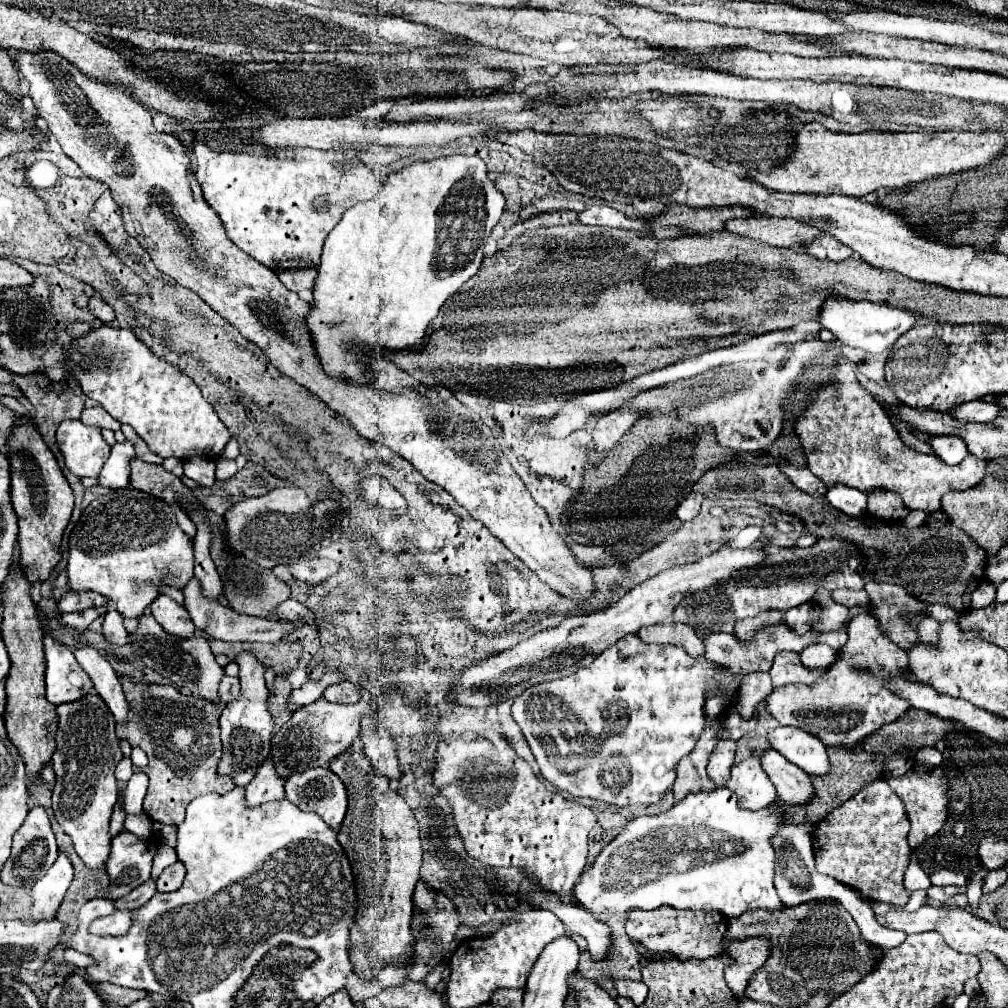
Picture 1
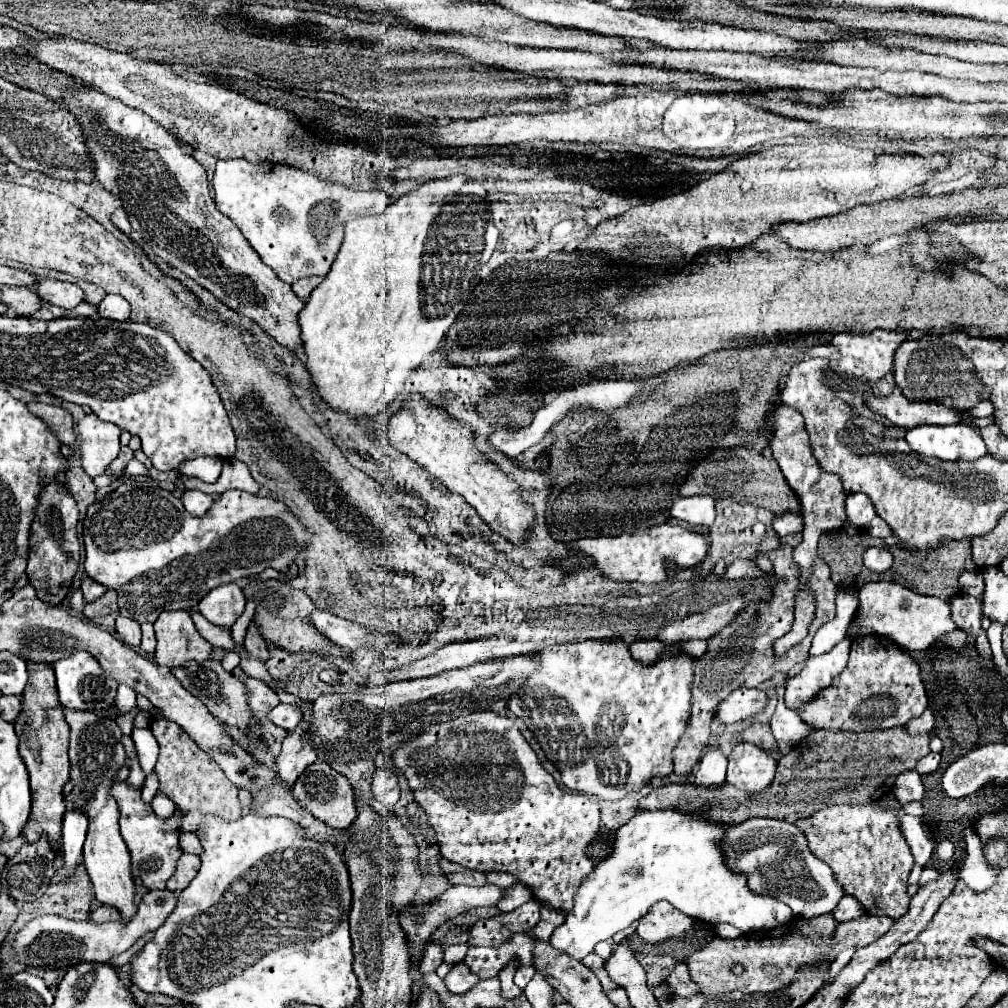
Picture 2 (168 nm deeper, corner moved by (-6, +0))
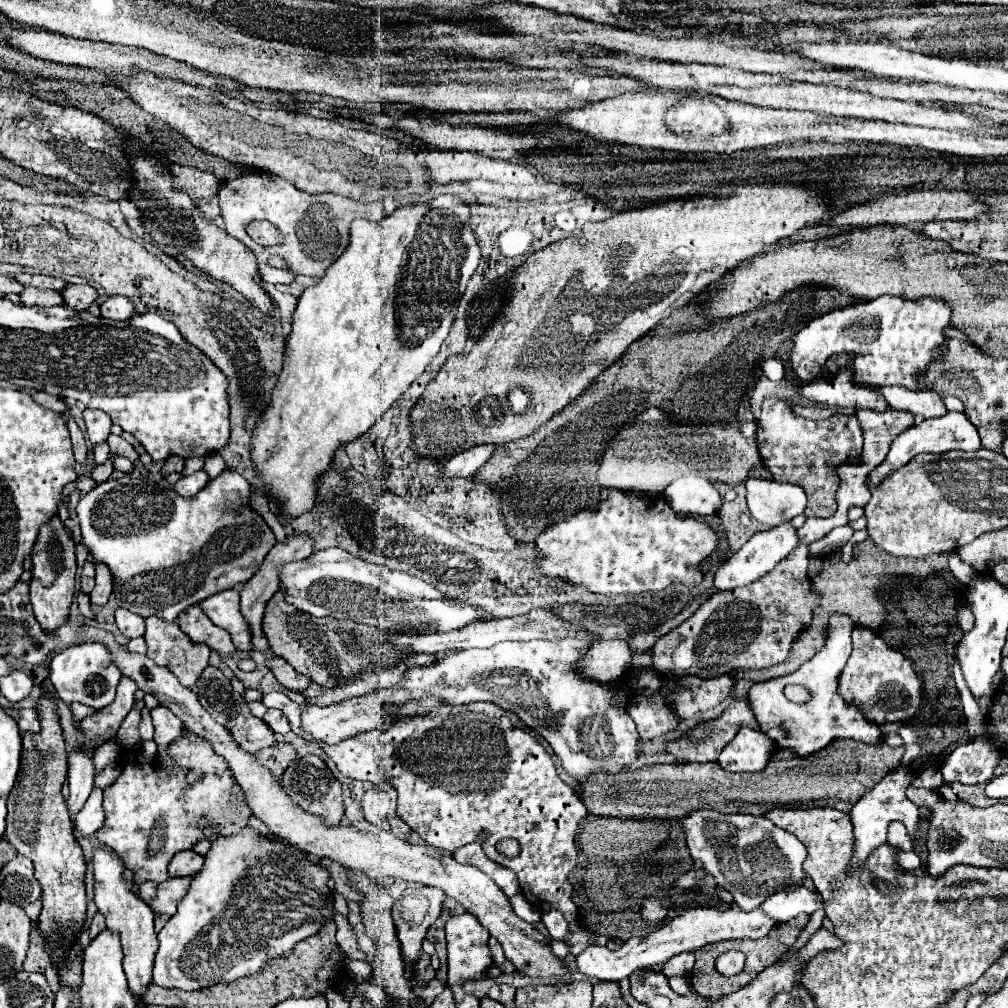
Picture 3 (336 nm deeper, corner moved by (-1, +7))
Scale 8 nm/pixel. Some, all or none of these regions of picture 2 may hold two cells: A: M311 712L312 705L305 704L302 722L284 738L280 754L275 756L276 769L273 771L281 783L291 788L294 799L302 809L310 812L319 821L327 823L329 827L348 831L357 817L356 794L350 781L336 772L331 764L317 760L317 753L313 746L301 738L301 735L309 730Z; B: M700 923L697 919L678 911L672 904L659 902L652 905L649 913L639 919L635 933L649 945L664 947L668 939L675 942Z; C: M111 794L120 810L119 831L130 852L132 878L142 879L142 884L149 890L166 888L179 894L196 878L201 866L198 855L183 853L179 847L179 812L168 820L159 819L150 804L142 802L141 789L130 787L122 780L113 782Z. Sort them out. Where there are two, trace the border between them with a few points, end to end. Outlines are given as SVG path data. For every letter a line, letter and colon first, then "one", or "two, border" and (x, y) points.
A: two, border (316, 760), (301, 773), (291, 788)
B: one
C: two, border (182, 852), (177, 859), (175, 870), (167, 879), (165, 887)

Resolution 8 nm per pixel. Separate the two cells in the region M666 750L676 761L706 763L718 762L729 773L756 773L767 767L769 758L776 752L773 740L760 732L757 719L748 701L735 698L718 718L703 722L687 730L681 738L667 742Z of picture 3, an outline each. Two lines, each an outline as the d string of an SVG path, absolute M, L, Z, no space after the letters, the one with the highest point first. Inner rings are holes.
M735 698L733 703L725 710L718 718L703 722L687 730L681 738L676 738L672 742L667 742L666 750L669 754L675 756L676 761L706 763L717 762L721 751L733 737L739 732L742 727L749 727L755 730L759 729L757 719L754 716L748 701Z
M742 727L723 748L717 762L729 773L756 773L767 767L775 752L773 740L763 732Z

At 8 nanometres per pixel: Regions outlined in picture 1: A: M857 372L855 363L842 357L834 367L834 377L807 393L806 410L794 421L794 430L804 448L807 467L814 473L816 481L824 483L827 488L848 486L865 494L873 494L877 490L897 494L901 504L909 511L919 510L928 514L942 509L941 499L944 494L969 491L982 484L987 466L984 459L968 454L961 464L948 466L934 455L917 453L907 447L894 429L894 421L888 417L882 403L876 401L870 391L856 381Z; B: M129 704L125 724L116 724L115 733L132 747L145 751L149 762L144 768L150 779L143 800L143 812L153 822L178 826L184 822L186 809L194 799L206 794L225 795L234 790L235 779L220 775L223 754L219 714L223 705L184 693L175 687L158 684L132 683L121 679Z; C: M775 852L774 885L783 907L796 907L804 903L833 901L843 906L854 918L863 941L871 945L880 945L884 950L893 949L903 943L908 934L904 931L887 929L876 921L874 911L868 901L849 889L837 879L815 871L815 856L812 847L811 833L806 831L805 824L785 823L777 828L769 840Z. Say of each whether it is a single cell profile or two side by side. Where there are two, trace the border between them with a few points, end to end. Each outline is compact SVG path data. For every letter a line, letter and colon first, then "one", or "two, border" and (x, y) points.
A: one
B: one
C: one

